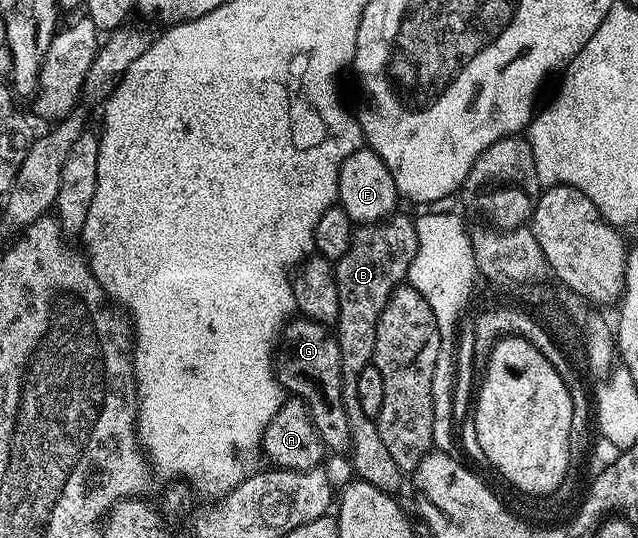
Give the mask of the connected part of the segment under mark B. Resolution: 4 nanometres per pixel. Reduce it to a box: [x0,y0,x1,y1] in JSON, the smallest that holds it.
[334,213,418,493]

